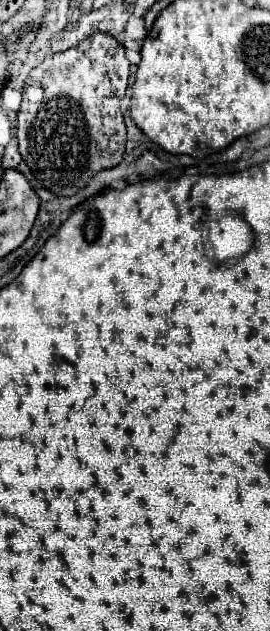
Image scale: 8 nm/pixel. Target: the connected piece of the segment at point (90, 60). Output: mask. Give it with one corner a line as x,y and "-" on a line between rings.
96,33
66,51
54,53
30,71
16,117
16,137
22,159
44,189
52,191
56,197
72,197
84,189
96,173
120,165
126,147
126,125
120,105
128,87
128,77
130,61
124,55
124,45
108,33

